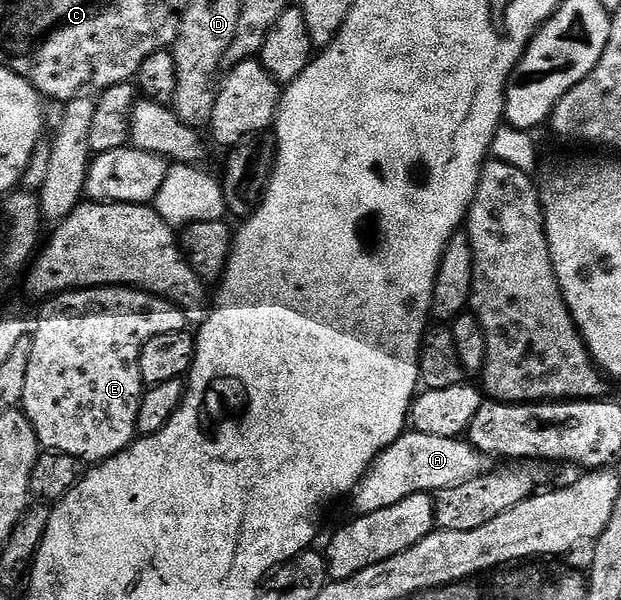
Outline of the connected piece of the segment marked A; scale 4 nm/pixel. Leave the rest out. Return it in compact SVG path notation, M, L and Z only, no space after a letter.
M408 430L375 459L370 470L364 474L363 481L355 487L354 511L364 516L373 510L393 506L396 502L401 502L401 498L409 498L409 494L434 494L449 486L461 486L461 482L469 482L488 470L489 458L467 443L466 439L437 438L437 434Z

